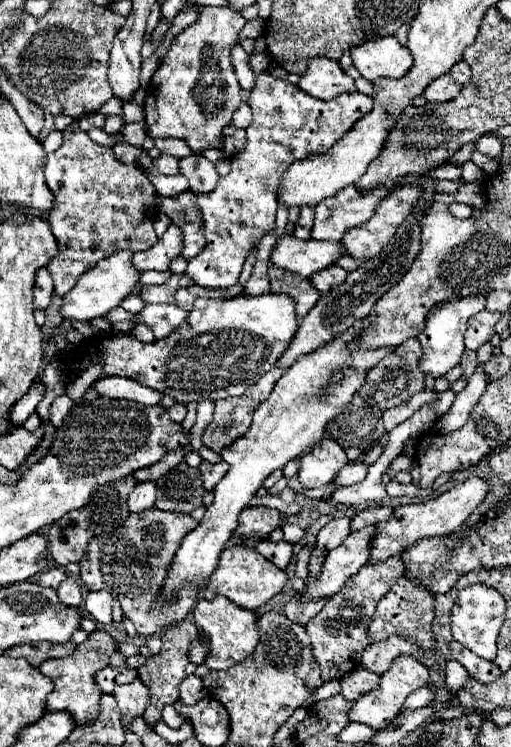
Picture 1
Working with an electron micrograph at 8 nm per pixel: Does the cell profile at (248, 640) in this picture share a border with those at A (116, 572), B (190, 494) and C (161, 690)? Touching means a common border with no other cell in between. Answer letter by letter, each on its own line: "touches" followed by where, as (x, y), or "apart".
A: touches (193, 606)
B: apart
C: touches (194, 622)

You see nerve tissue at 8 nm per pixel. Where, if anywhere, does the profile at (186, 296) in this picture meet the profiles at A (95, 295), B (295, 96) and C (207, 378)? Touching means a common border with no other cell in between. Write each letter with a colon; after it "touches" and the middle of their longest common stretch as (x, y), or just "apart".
A: apart
B: touches (216, 287)
C: touches (213, 298)

